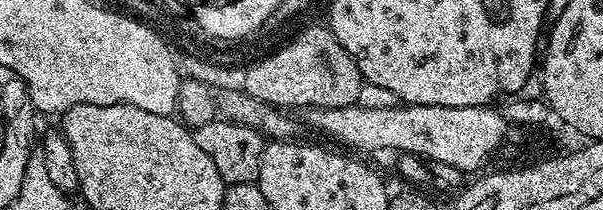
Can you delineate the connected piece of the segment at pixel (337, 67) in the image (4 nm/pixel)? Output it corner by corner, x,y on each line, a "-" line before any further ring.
309,26
306,30
301,30
286,46
277,46
273,52
276,58
271,58
261,66
252,65
249,69
249,94
255,100
263,100
272,106
282,108
293,108
289,106
301,106
308,108
318,106
319,108
347,108
357,105
357,97
363,85
363,79
359,68
355,64
353,57
346,57
342,54
343,44
334,36
333,31
321,26

